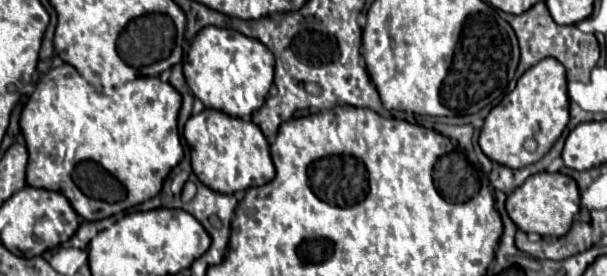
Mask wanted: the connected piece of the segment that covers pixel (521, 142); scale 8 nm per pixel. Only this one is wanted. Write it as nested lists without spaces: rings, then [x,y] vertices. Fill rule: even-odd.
[[[547,57],[527,69],[517,87],[503,97],[503,101],[491,109],[479,135],[479,145],[483,153],[505,167],[519,169],[539,161],[551,145],[559,139],[569,121],[569,97],[567,97],[567,77],[565,67]]]

